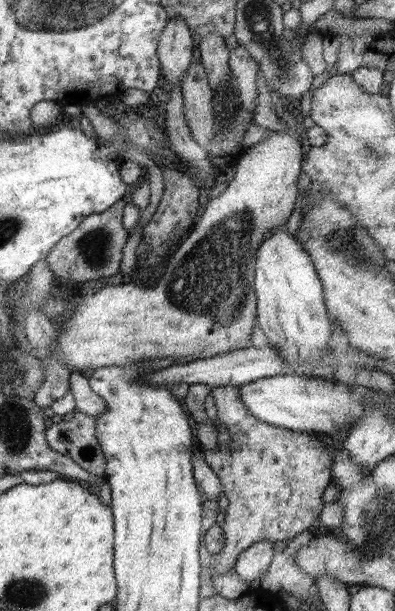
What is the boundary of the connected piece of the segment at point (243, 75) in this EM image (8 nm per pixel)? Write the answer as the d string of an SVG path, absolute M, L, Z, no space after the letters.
M238 42L236 48L229 52L229 67L231 76L237 84L238 102L244 108L255 108L258 99L257 62L250 56L250 52Z

